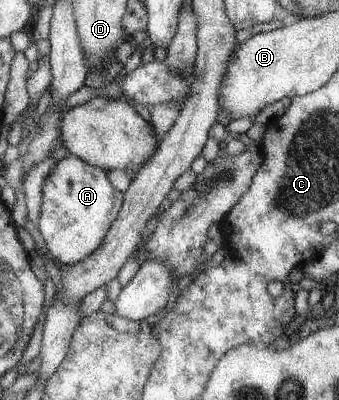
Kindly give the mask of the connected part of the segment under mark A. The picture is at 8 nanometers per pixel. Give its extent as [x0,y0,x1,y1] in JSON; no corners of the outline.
[37,154,124,266]

